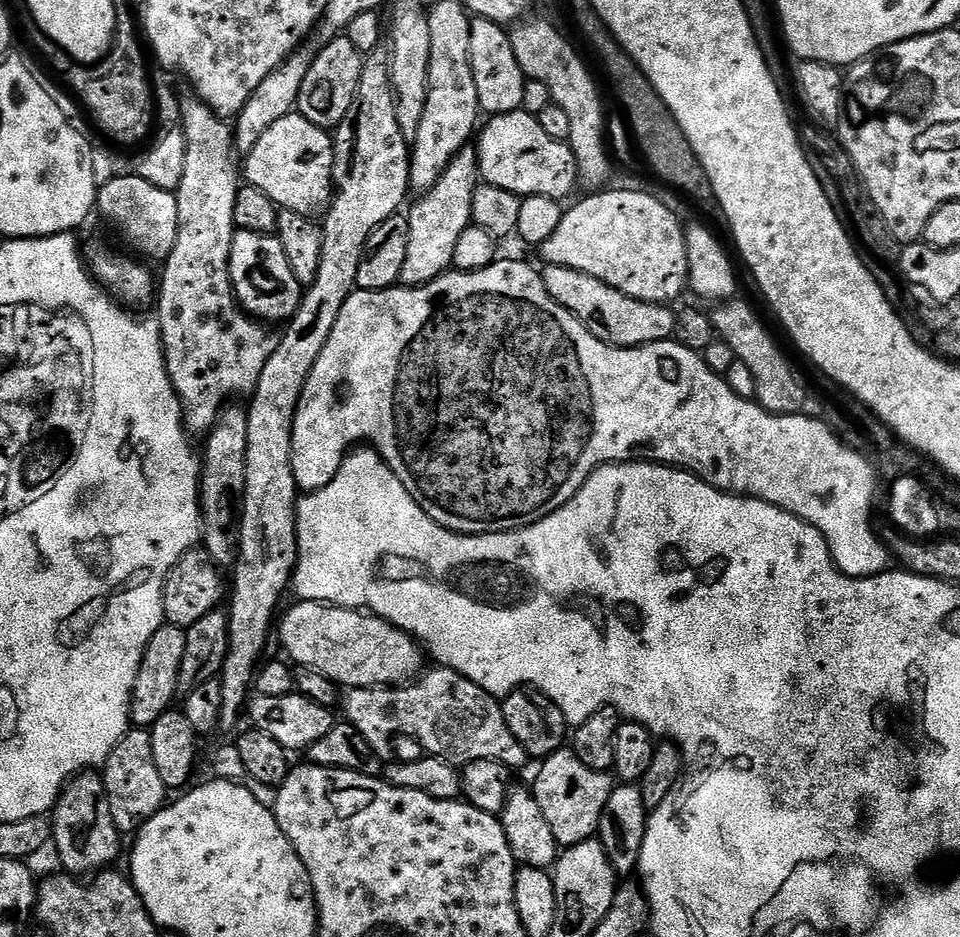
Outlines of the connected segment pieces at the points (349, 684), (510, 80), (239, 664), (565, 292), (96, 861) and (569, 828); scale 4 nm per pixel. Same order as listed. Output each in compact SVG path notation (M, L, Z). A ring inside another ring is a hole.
M300 600L282 620L283 616L278 632L280 628L280 644L288 651L287 659L324 675L344 690L404 686L415 681L425 667L425 653L413 636L364 610Z
M483 18L473 19L470 26L470 64L474 70L474 86L478 86L481 113L493 117L523 109L522 94L526 77L522 66L518 66L512 38L505 25Z
M372 54L365 59L356 100L350 106L346 118L342 118L342 122L334 130L334 191L328 211L322 217L324 237L322 266L318 266L318 278L314 278L314 282L307 285L306 291L301 295L298 310L292 315L291 320L287 321L285 328L288 329L282 332L278 346L266 361L266 366L262 369L262 378L258 378L258 386L246 404L246 486L244 498L238 504L238 551L234 569L236 581L233 584L231 581L230 599L227 601L229 604L226 604L230 646L218 677L222 686L221 729L234 727L240 716L242 720L242 713L254 688L256 673L262 663L260 655L264 652L268 631L271 628L273 631L274 621L277 619L276 607L279 606L284 591L289 591L296 570L296 561L300 555L296 537L298 489L292 465L292 435L302 390L310 378L310 370L314 370L314 362L318 362L318 354L322 354L326 342L330 342L330 330L334 330L334 322L338 322L342 306L346 306L352 293L357 291L358 262L362 262L362 254L370 234L378 226L382 226L386 218L397 215L405 207L404 199L410 196L409 178L410 144L398 126L396 94L392 91L392 70L385 57L383 60L380 54Z
M547 265L542 275L550 298L570 310L570 314L577 316L586 330L590 330L590 334L602 342L612 344L615 348L641 348L654 342L673 339L676 312L671 307L635 300L590 274L562 266Z
M99 771L81 772L68 781L60 794L60 800L50 813L50 823L51 843L54 848L56 844L60 864L64 867L61 869L65 873L77 878L88 878L115 865L112 863L120 856L122 834L114 826L114 818L110 814L110 798L106 798L104 777Z
M561 750L552 753L551 756L543 757L541 764L544 765L536 776L534 791L538 806L542 806L542 815L546 817L557 845L573 848L576 844L593 839L600 831L600 819L606 810L606 802L610 802L610 794L614 787L613 777L608 772L590 770L590 766L586 766L586 762L579 760L571 750Z

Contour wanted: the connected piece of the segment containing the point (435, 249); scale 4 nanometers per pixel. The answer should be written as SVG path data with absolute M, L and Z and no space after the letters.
M475 147L463 148L446 166L442 178L434 182L429 192L423 193L412 209L407 209L410 226L410 242L406 249L406 259L402 265L400 284L419 286L438 279L452 268L454 246L462 238L462 230L472 224L472 207L474 192L480 178L480 156Z

